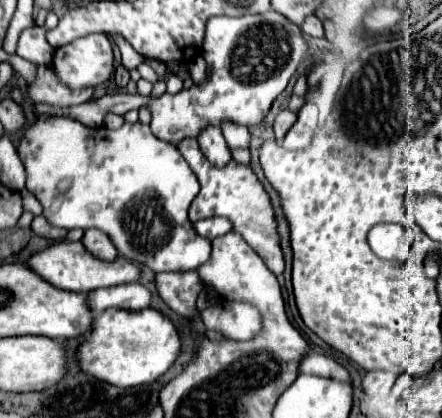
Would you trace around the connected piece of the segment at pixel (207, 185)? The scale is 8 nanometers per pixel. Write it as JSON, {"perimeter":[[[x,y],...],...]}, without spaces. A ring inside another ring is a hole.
{"perimeter":[[[184,139],[178,143],[178,151],[194,171],[200,183],[200,193],[190,205],[190,221],[196,223],[198,219],[208,219],[208,217],[228,217],[234,225],[234,231],[242,233],[244,241],[264,259],[266,267],[274,273],[280,275],[284,271],[284,253],[280,247],[280,235],[278,235],[278,223],[274,215],[274,207],[270,203],[270,195],[266,193],[264,185],[258,181],[256,173],[240,165],[236,161],[230,161],[226,167],[216,169],[208,163],[208,159],[202,155],[198,141],[196,139]]]}

